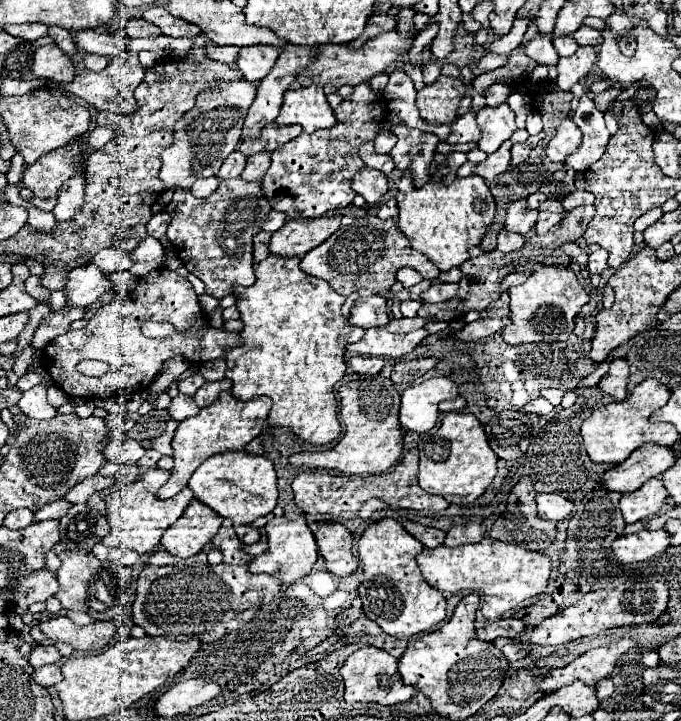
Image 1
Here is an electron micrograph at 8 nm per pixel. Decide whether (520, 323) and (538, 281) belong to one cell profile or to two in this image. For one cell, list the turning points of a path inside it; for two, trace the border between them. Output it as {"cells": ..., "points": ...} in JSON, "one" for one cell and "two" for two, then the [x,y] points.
{"cells":"one","points":[[518,322]]}

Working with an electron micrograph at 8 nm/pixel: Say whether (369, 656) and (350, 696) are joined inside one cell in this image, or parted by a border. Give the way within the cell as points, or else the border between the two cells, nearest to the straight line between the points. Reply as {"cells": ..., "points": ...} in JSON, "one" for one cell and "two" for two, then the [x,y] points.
{"cells":"one","points":[[360,692],[351,697]]}

